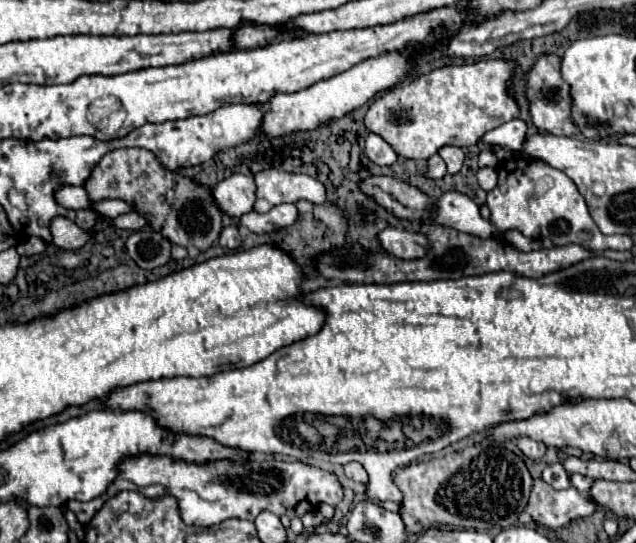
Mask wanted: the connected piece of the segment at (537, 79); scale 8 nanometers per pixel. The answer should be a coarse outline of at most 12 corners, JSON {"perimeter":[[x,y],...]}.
{"perimeter":[[539,57],[527,75],[537,129],[577,135],[559,57]]}

